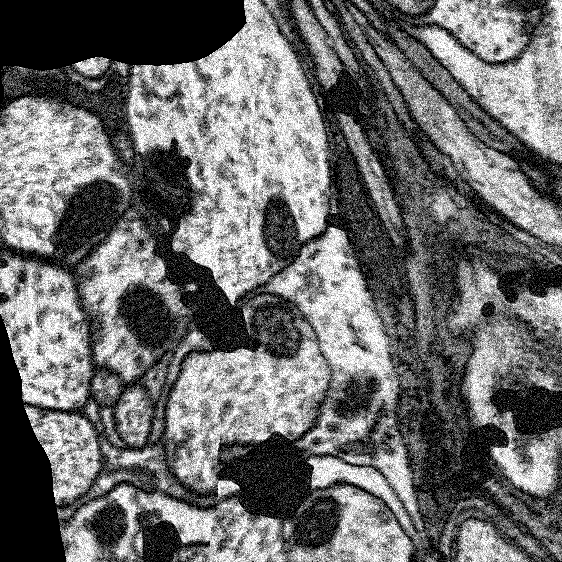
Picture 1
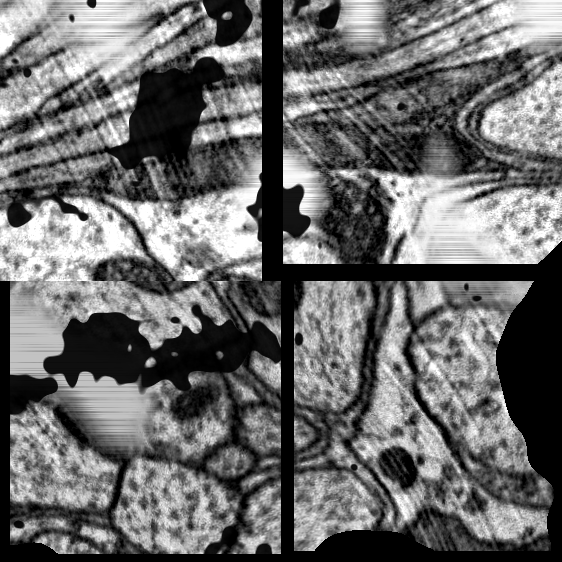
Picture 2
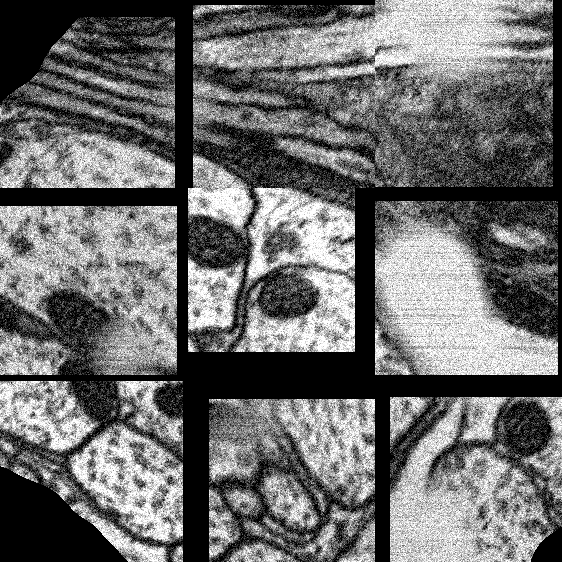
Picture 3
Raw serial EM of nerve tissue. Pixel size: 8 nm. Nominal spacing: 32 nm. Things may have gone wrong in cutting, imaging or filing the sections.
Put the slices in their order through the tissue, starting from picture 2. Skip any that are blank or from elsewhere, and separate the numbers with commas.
2, 3, 1

